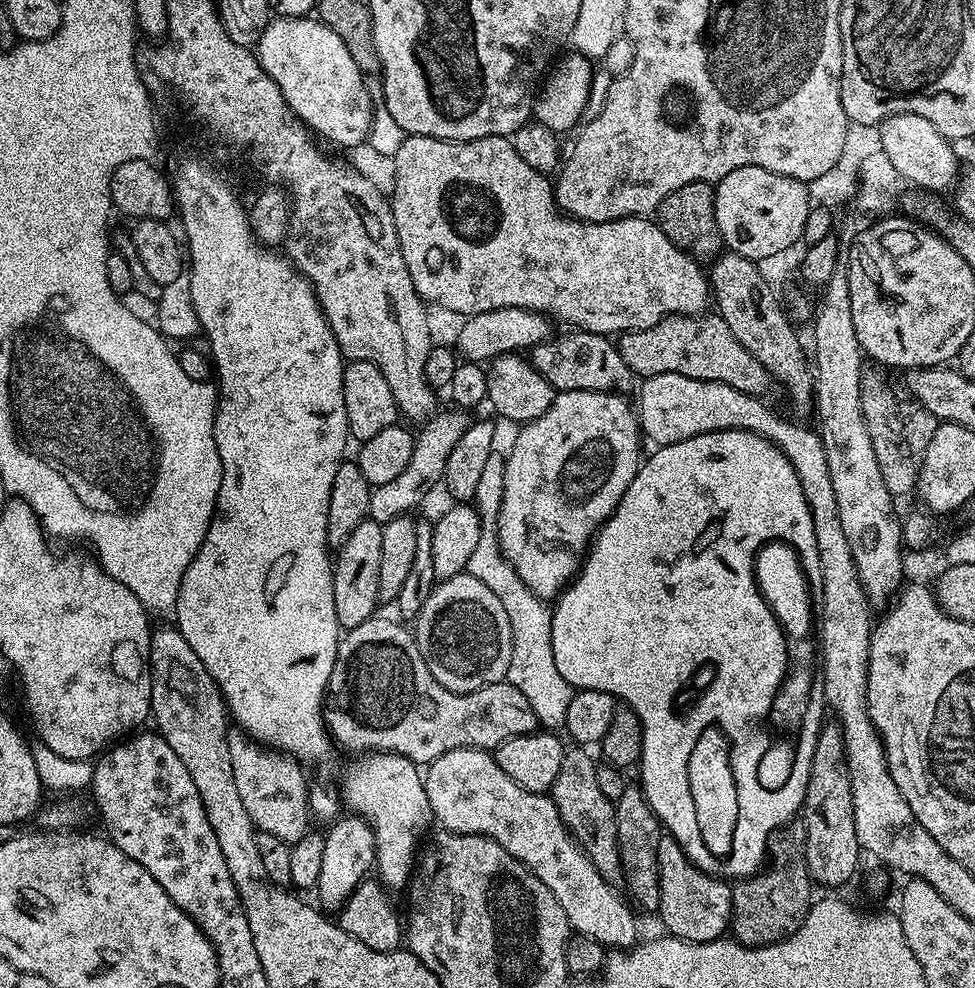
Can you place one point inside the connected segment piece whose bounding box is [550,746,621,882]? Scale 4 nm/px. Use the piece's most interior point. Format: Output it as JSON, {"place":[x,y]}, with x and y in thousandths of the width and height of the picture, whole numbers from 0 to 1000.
{"place":[606,827]}

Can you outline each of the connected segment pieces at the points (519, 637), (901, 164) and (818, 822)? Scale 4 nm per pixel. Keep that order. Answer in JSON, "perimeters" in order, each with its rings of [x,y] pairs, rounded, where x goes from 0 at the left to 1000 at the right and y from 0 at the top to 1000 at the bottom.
{"perimeters":[[[[508,456],[506,462],[499,465],[493,487],[490,488],[486,512],[492,522],[492,544],[486,561],[482,561],[478,578],[490,585],[506,601],[511,601],[511,609],[515,609],[515,617],[519,617],[519,626],[523,626],[525,661],[520,691],[526,692],[535,700],[539,711],[544,711],[555,735],[570,739],[577,734],[581,717],[585,714],[589,698],[583,693],[581,686],[572,682],[572,674],[568,674],[566,621],[563,612],[549,603],[539,593],[539,589],[535,589],[535,585],[531,585],[531,581],[515,561],[509,544],[510,522],[514,516],[517,495],[518,465],[516,456]]],[[[921,115],[910,117],[907,124],[902,127],[903,144],[901,150],[913,160],[914,167],[920,172],[927,184],[941,186],[952,196],[965,196],[977,189],[983,181],[983,169],[981,170],[981,154],[974,143],[950,119],[942,119],[942,115]]],[[[846,731],[841,735],[839,751],[835,755],[835,767],[831,771],[823,830],[824,826],[829,847],[825,850],[823,870],[830,888],[838,896],[846,895],[849,899],[868,894],[882,874],[884,859],[876,840],[876,804],[872,800],[872,779],[861,732]]]]}

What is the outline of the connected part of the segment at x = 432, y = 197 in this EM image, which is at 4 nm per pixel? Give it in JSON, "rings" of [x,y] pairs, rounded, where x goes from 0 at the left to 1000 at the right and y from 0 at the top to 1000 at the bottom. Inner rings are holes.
{"rings":[[[415,137],[414,143],[404,159],[406,179],[404,192],[400,197],[404,229],[408,233],[408,245],[412,253],[412,261],[416,261],[416,273],[421,273],[421,281],[425,285],[425,294],[440,309],[448,308],[459,316],[469,316],[472,322],[489,320],[503,314],[516,312],[534,312],[554,316],[567,325],[575,324],[578,328],[587,328],[588,333],[597,336],[611,336],[615,340],[627,341],[628,336],[639,338],[663,334],[685,320],[716,320],[728,308],[728,283],[717,271],[715,264],[699,251],[693,250],[676,229],[672,222],[658,219],[643,219],[637,223],[626,225],[601,225],[588,223],[579,219],[570,206],[568,186],[559,175],[548,172],[535,164],[531,152],[527,152],[524,141],[520,138],[499,138],[489,142],[450,142],[440,138]]]}

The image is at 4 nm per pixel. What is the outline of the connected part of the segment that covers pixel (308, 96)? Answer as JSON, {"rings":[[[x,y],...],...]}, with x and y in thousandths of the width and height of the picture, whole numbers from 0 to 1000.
{"rings":[[[283,18],[276,23],[268,34],[261,52],[267,58],[267,65],[281,79],[281,83],[289,91],[293,103],[299,113],[325,139],[337,142],[341,146],[350,146],[354,152],[360,152],[376,143],[381,132],[383,105],[377,94],[374,74],[359,59],[359,51],[355,51],[355,43],[343,34],[335,26],[324,18]]]}

